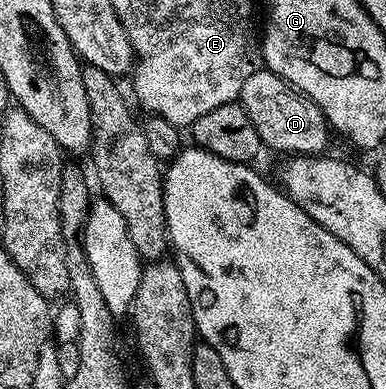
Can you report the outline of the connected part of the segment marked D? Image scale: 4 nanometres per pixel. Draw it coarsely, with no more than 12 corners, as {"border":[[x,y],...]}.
{"border":[[264,67],[239,103],[266,150],[321,155],[321,108]]}

